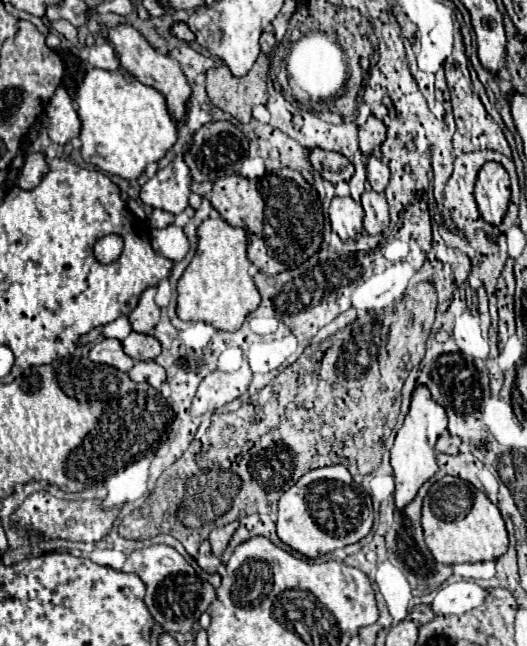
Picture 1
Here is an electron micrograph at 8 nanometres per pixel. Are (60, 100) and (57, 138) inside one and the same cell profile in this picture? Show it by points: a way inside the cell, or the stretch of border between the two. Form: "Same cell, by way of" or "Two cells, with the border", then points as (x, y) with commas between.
Same cell, by way of (60, 112)

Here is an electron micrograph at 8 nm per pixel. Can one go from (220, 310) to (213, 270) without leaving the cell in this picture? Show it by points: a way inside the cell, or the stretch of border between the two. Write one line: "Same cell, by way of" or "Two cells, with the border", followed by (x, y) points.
Same cell, by way of (222, 299)

